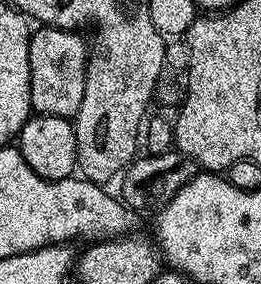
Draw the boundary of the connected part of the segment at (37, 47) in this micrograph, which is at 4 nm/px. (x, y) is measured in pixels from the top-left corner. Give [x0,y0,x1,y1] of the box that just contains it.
[29,26,90,120]

